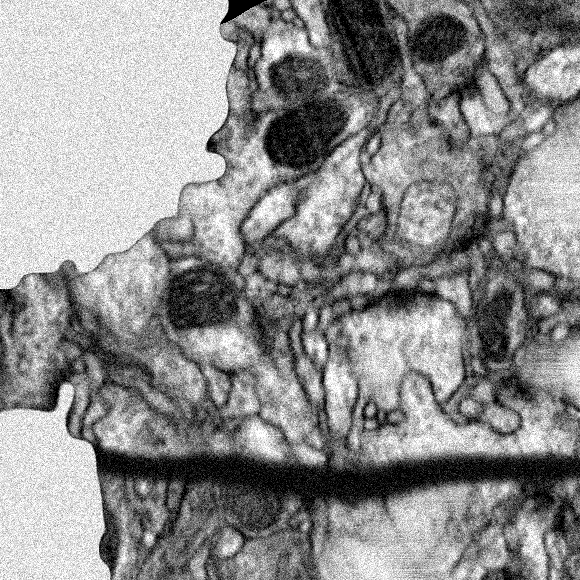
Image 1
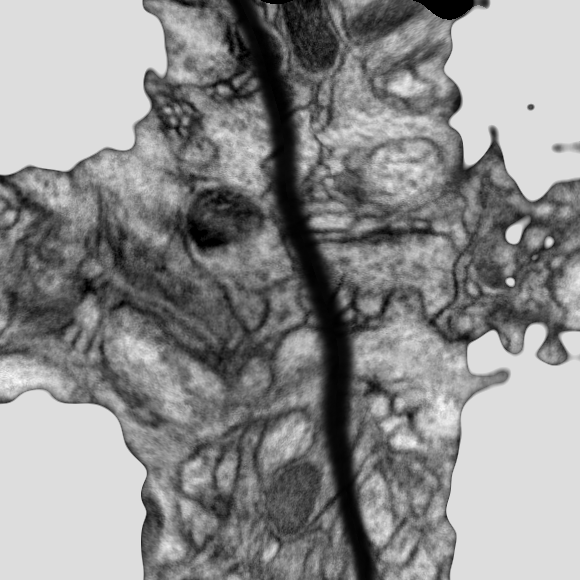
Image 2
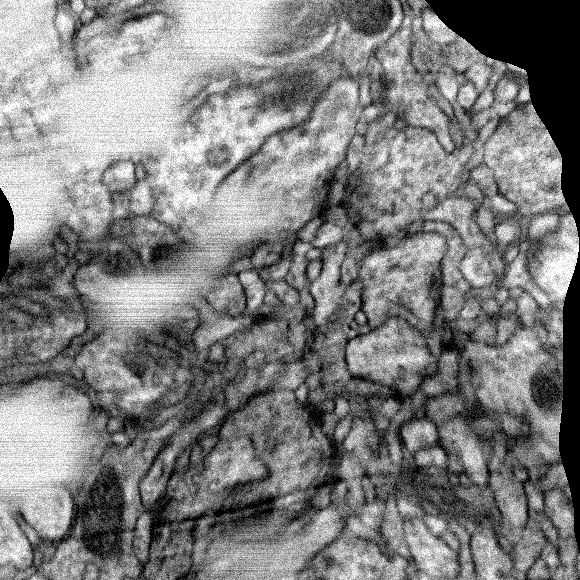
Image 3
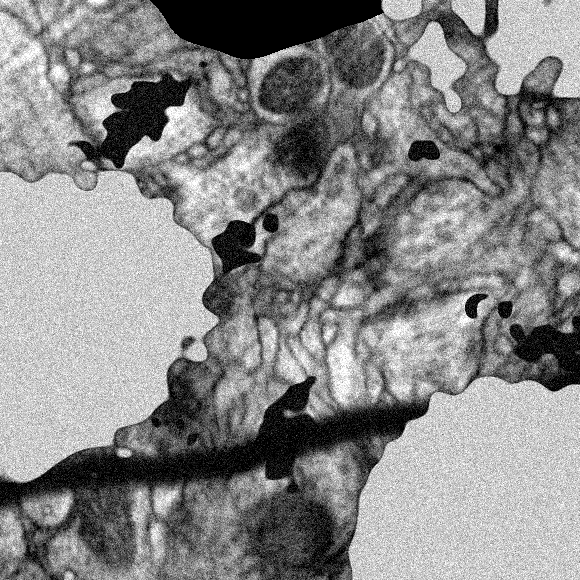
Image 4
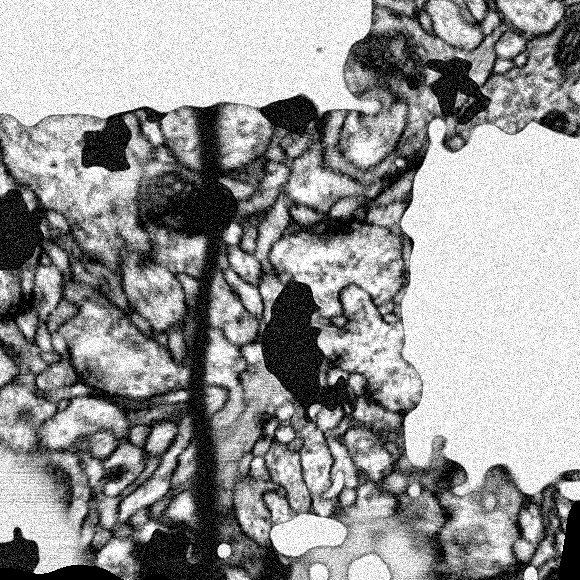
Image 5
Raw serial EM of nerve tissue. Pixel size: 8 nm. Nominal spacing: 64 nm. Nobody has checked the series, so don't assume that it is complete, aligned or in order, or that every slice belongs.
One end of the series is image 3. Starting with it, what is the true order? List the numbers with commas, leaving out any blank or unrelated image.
3, 4, 2, 1, 5

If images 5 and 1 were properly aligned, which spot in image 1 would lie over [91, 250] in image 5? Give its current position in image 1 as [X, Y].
[123, 354]

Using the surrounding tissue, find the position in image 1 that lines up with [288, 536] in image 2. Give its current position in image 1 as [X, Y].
[256, 532]

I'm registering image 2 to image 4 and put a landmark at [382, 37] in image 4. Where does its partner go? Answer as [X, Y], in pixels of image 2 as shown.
[335, 36]

